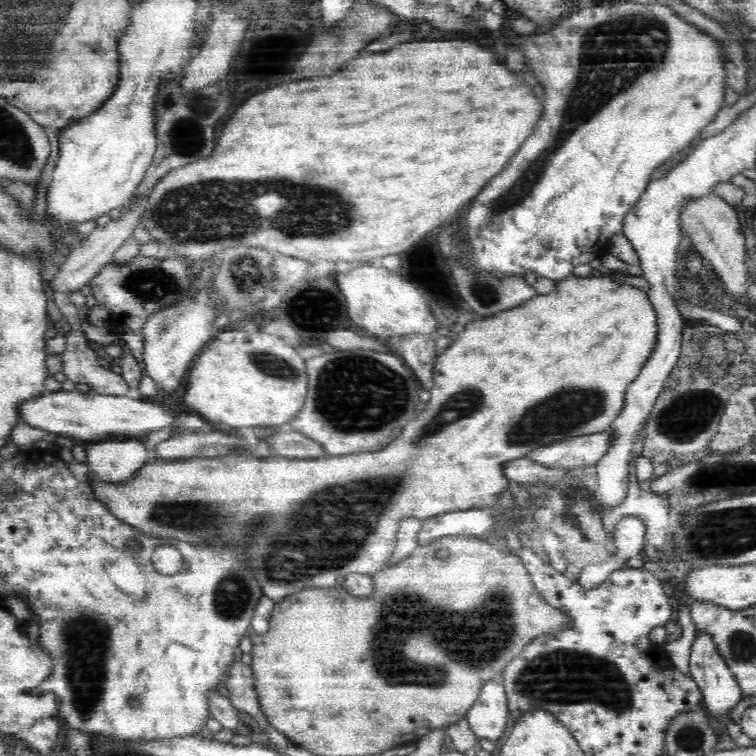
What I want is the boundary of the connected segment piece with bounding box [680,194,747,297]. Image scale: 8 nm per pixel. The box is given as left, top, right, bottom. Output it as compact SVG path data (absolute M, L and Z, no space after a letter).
M716 194L694 198L682 208L682 228L687 230L694 248L713 264L722 280L736 295L744 297L746 277L746 255L744 235L740 229L736 208Z

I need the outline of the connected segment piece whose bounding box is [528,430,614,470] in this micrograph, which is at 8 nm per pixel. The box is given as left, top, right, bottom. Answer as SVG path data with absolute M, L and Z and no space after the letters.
M596 432L594 435L578 436L552 447L544 447L528 456L529 460L550 469L573 470L595 466L610 450L612 432Z

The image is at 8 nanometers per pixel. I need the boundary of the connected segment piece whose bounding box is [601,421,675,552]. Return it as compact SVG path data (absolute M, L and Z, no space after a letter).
M648 421L645 422L645 426L640 430L638 440L636 440L636 444L634 444L634 450L632 452L634 456L632 458L632 462L630 462L630 485L628 488L627 498L622 502L622 504L620 504L620 506L616 506L616 508L612 508L612 510L603 510L601 517L604 530L608 536L612 535L614 526L620 522L620 518L622 518L622 516L640 517L646 525L644 544L650 544L650 546L655 546L661 552L665 552L668 546L666 540L668 540L668 537L671 536L675 529L674 524L669 518L670 501L665 500L662 496L659 496L654 492L645 492L642 488L639 488L638 479L636 478L636 458L639 458L642 455L642 450L644 449L644 438L646 438L646 432L648 432L647 423Z

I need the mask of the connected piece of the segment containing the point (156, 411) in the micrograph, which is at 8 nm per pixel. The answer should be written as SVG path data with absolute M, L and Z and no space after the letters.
M90 390L88 393L80 391L54 391L50 396L31 398L20 401L17 414L28 422L28 426L44 430L55 435L70 437L77 442L98 442L112 438L138 438L155 431L174 431L174 421L177 416L162 404L153 403L135 394L129 396L108 396Z

